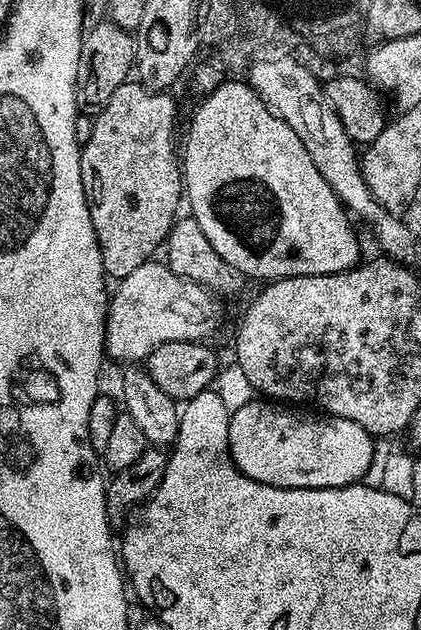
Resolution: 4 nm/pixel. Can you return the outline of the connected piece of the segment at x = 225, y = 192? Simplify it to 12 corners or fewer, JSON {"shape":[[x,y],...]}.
{"shape":[[247,82],[203,96],[182,187],[252,279],[361,262],[353,220]]}

